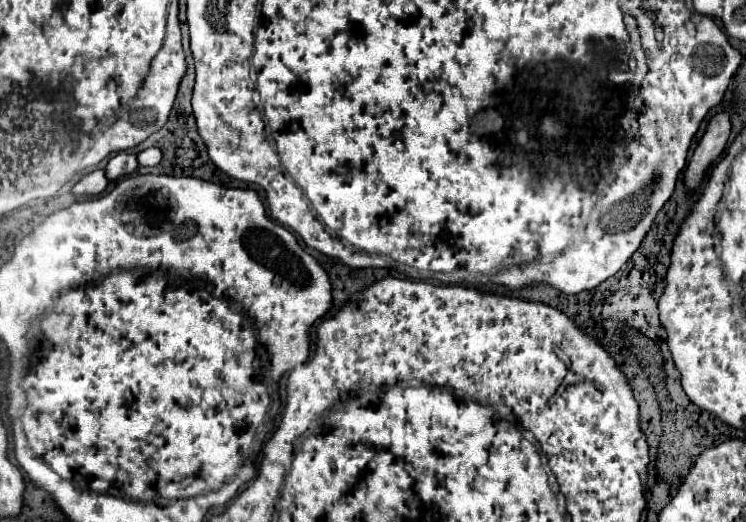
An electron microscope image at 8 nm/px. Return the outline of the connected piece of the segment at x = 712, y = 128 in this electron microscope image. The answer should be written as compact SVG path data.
M718 112L710 120L708 130L702 136L702 140L700 140L698 148L694 150L694 156L686 168L684 184L690 192L702 184L708 168L722 154L728 136L730 136L730 116L728 116L728 112Z

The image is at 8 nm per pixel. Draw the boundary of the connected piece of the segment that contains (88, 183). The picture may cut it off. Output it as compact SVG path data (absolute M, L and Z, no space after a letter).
M94 170L90 174L86 174L82 180L78 180L72 188L72 194L100 194L104 188L108 186L108 180L106 180L106 174L104 170Z

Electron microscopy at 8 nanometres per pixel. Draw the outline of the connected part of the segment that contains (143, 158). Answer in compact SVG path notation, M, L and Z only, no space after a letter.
M148 148L138 154L138 162L142 166L156 166L162 160L162 152L158 148Z

